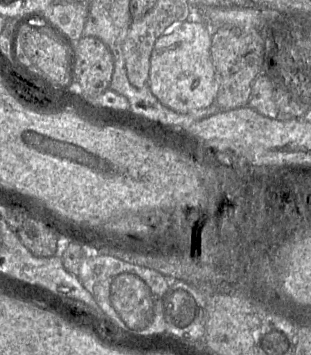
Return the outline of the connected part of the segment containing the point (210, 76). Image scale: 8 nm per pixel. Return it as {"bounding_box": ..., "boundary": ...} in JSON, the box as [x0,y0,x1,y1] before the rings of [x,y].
{"bounding_box":[149,18,219,113],"boundary":[[[199,18],[186,20],[160,36],[150,56],[149,86],[152,94],[177,113],[188,113],[212,105],[219,84],[210,49],[210,30]]]}

